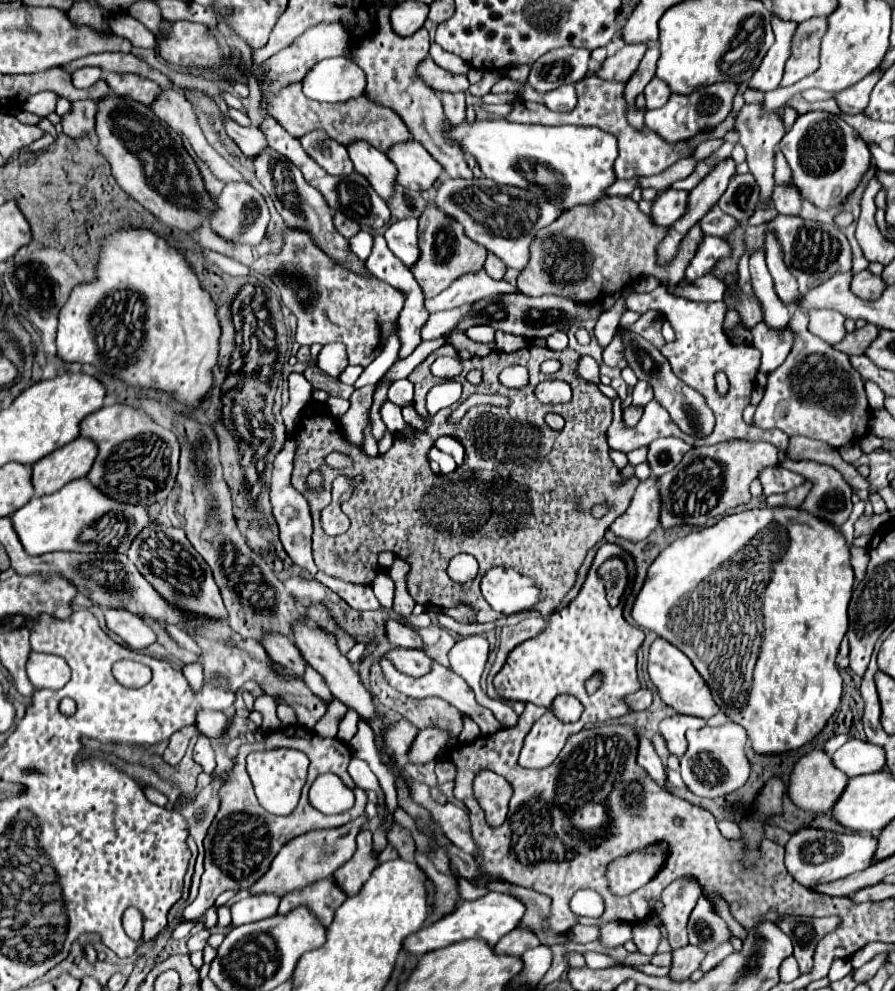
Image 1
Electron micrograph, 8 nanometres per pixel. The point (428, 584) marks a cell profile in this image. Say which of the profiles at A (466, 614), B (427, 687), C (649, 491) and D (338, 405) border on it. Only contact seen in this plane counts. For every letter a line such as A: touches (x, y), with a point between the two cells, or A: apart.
A: touches (465, 602)
B: apart
C: touches (627, 507)
D: touches (330, 412)

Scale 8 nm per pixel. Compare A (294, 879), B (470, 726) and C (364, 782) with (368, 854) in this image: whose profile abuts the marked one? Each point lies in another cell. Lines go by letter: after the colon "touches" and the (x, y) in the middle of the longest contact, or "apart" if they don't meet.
A: touches (351, 857)
B: apart
C: apart

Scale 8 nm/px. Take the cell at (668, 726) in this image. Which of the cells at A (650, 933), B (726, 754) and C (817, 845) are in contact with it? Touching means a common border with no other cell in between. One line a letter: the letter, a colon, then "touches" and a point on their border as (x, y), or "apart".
A: apart
B: touches (686, 738)
C: apart

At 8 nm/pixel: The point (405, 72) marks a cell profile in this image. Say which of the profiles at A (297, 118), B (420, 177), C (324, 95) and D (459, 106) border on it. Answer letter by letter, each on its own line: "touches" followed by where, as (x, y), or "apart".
A: touches (393, 112)
B: touches (430, 154)
C: touches (363, 72)
D: touches (442, 107)

